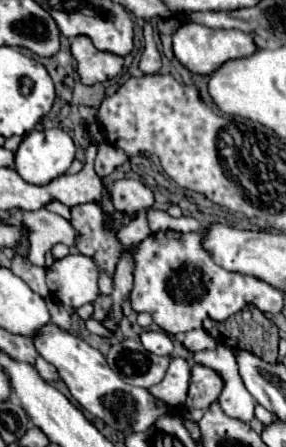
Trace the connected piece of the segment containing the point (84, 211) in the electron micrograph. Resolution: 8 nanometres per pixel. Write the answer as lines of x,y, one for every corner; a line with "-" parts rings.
91,202
87,206
71,208
71,224
79,232
77,250
85,256
91,256
99,268
113,276
115,262
121,252
119,240
115,238
115,230
121,224
121,214
115,212
111,230
105,230
101,208
97,202

